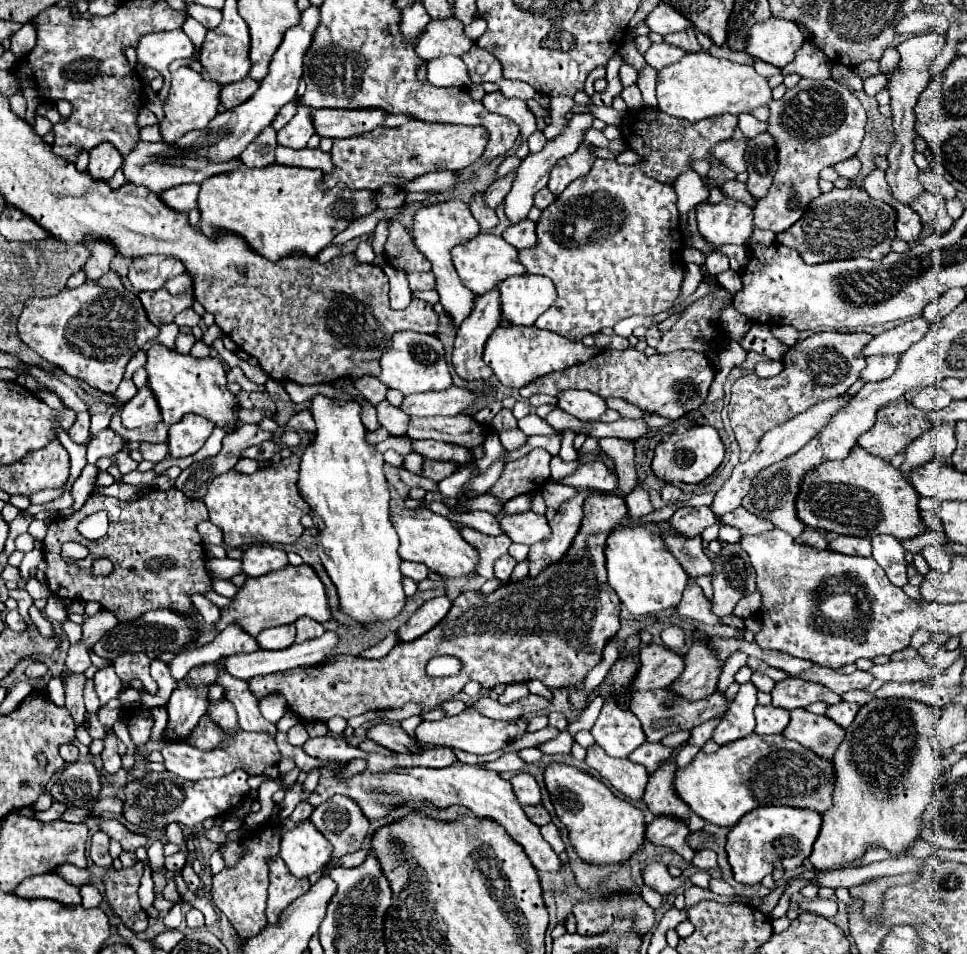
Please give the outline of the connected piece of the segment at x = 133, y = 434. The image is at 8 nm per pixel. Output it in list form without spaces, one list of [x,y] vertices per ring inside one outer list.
[[[115,412],[111,416],[109,428],[113,432],[117,432],[125,442],[133,440],[133,442],[153,442],[153,444],[165,444],[167,442],[167,432],[169,432],[169,426],[163,424],[163,422],[155,424],[155,426],[141,426],[141,428],[135,428],[135,430],[127,430],[119,422],[119,412]]]

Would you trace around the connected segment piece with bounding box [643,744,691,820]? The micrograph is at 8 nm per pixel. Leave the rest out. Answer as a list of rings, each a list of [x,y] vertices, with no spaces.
[[[685,744],[675,748],[675,756],[671,756],[671,760],[667,760],[667,764],[661,764],[661,768],[655,770],[655,774],[649,776],[647,782],[647,790],[645,790],[645,802],[649,806],[649,810],[655,816],[675,816],[675,818],[689,818],[689,808],[687,804],[683,804],[683,800],[679,800],[675,788],[673,788],[673,780],[675,780],[675,772],[677,772],[677,754],[681,752]]]

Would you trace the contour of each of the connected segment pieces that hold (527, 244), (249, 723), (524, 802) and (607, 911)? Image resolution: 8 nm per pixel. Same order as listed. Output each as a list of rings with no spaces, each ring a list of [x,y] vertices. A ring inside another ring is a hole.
[[[523,220],[523,224],[509,226],[509,228],[503,232],[503,238],[505,238],[511,246],[515,246],[517,250],[531,248],[531,246],[535,246],[535,242],[537,242],[535,222],[533,222],[533,220]]]
[[[219,658],[219,662],[217,662],[219,664],[219,680],[217,682],[225,692],[225,700],[229,700],[235,706],[237,716],[239,716],[239,726],[243,730],[265,732],[271,738],[275,738],[277,728],[275,728],[275,724],[271,724],[269,720],[265,720],[261,716],[261,712],[257,708],[257,698],[249,692],[247,682],[237,680],[231,674],[223,672],[223,660],[227,660],[227,658]]]
[[[517,774],[511,778],[513,790],[519,796],[521,806],[537,806],[541,804],[541,786],[531,774]]]
[[[639,894],[579,902],[575,904],[573,914],[577,920],[577,932],[581,936],[599,936],[603,932],[609,932],[615,920],[627,918],[633,922],[631,932],[643,938],[647,932],[651,932],[655,924],[653,908],[649,908]]]

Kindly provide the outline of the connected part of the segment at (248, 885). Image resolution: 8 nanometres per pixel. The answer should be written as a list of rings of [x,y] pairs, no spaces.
[[[289,818],[273,824],[265,824],[255,834],[255,838],[251,838],[249,834],[241,840],[245,852],[235,864],[235,868],[223,868],[217,876],[213,876],[213,886],[211,886],[213,902],[229,918],[229,922],[233,924],[233,928],[239,932],[241,938],[257,936],[267,926],[265,906],[267,906],[267,888],[269,888],[269,858],[279,856],[279,844],[283,834],[297,826],[299,824],[291,822]]]

